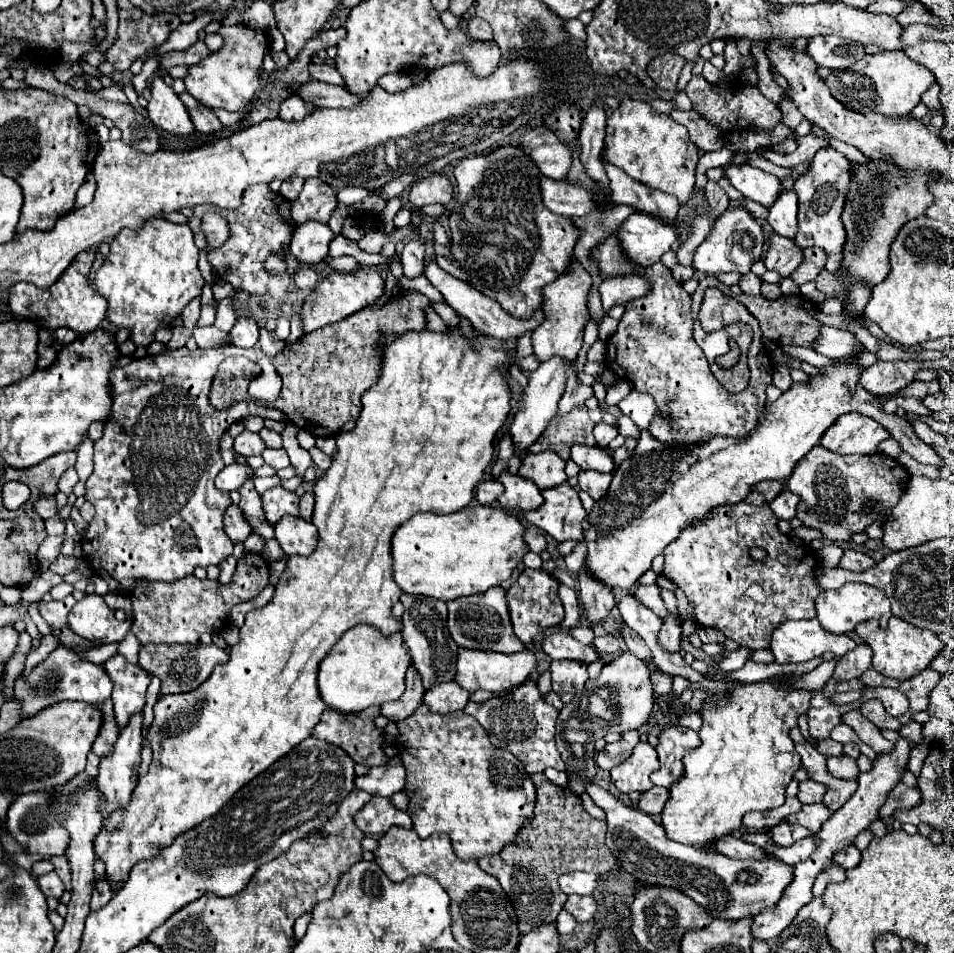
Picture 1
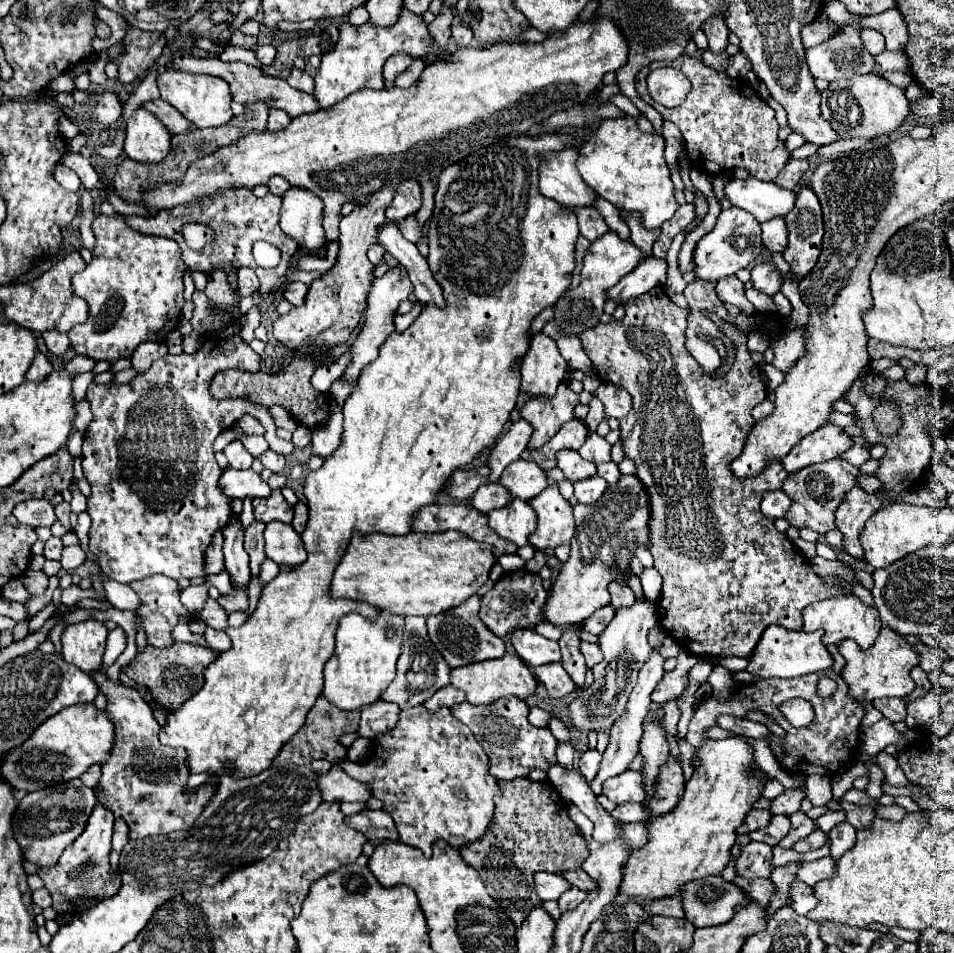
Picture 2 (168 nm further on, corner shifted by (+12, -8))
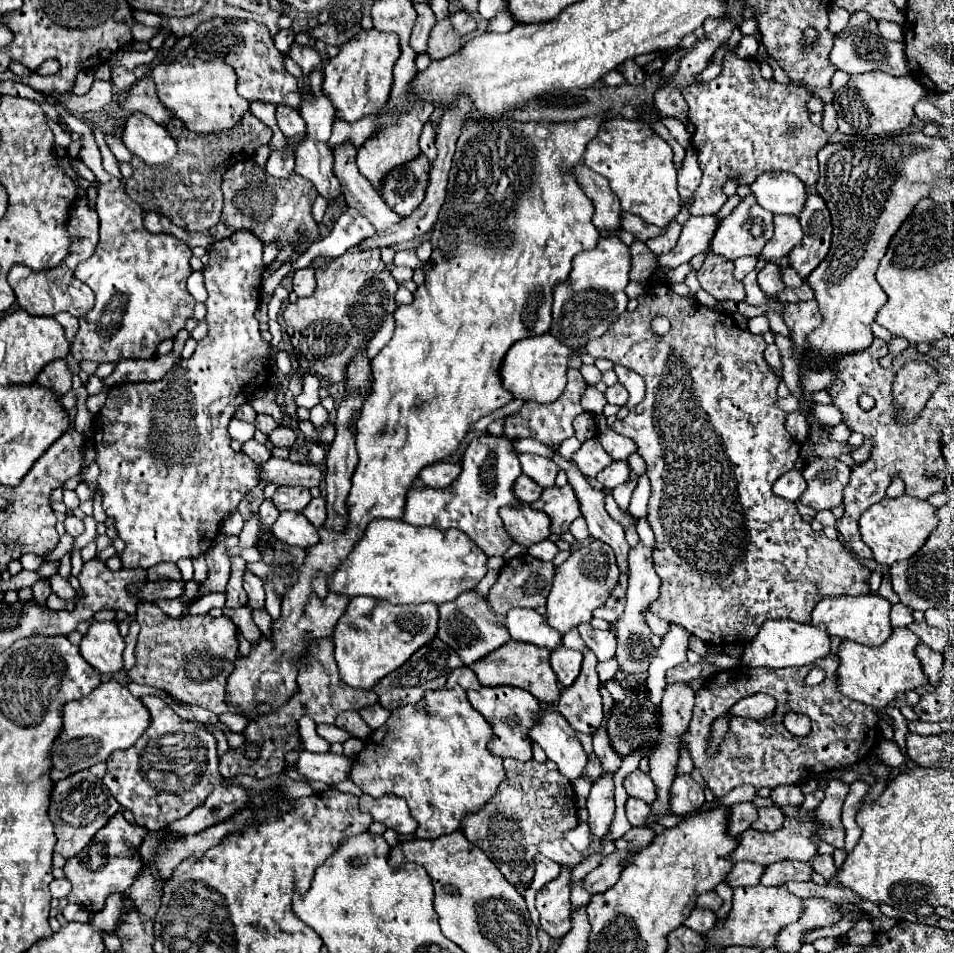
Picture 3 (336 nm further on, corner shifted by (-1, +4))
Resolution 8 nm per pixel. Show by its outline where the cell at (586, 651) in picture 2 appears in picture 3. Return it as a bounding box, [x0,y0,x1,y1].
[577,623,617,661]

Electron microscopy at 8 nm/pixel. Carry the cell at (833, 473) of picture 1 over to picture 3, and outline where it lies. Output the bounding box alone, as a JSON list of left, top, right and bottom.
[799,459,851,511]

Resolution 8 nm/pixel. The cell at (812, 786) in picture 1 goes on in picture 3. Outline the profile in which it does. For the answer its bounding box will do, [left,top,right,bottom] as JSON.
[771,785,803,807]

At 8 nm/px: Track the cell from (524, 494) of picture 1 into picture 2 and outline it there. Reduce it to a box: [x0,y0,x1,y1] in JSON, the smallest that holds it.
[488,497,536,547]

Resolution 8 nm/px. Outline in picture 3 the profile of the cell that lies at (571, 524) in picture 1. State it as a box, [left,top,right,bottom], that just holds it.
[531,485,581,535]

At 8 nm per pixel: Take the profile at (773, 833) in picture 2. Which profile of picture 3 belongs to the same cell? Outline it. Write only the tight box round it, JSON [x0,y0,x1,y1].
[751,807,785,831]

